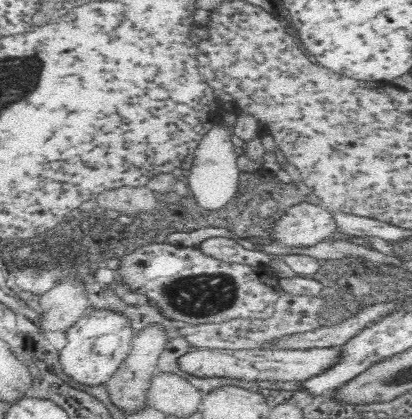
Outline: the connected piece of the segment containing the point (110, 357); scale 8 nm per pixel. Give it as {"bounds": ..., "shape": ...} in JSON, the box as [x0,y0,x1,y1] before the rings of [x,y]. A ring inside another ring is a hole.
{"bounds":[59,309,134,386],"shape":[[[94,309],[89,313],[68,328],[67,346],[59,352],[59,361],[64,374],[70,376],[72,380],[86,386],[98,386],[110,380],[130,353],[134,330],[130,321],[120,313],[106,309]]]}

